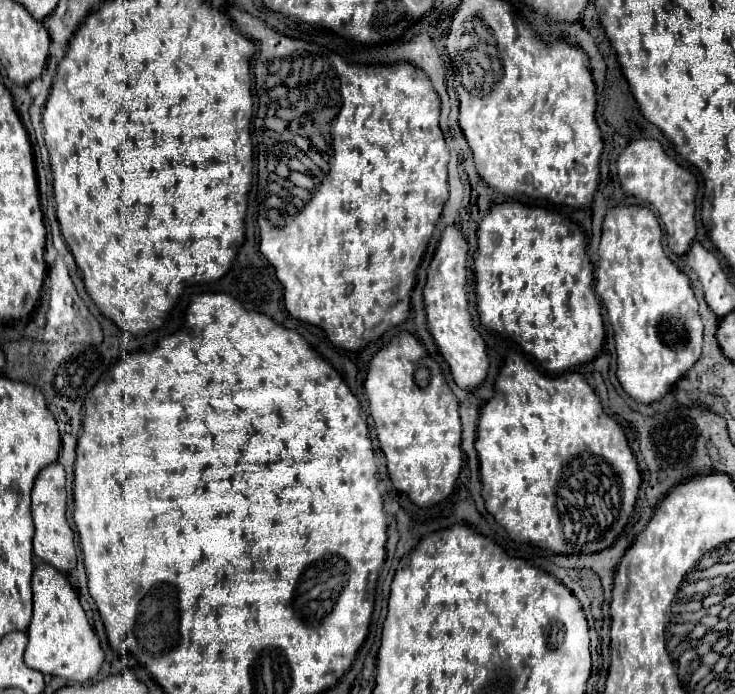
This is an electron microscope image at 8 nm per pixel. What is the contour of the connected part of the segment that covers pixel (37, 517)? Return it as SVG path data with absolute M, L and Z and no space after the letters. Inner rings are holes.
M59 462L45 466L39 476L35 478L31 490L31 512L35 522L35 538L33 538L33 552L43 562L49 562L59 572L69 572L75 568L75 542L73 530L65 520L65 470Z

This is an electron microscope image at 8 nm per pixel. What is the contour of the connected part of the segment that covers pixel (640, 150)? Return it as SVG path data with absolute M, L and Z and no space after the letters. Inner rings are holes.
M633 140L617 160L619 182L625 194L643 198L659 212L659 218L667 230L667 246L673 254L683 256L689 252L695 238L695 176L671 160L657 140Z

